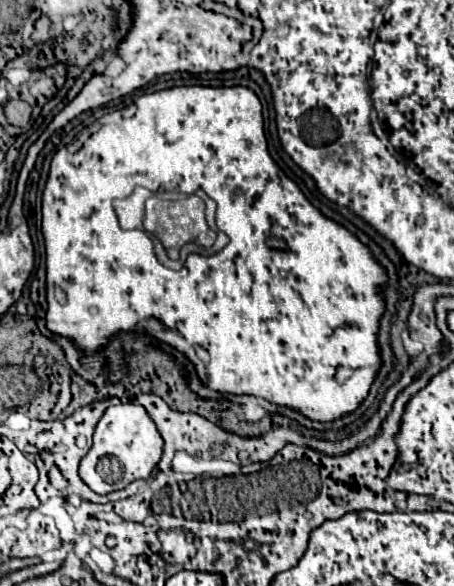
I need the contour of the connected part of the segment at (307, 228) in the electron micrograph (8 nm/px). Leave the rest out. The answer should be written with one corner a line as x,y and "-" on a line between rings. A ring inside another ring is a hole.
183,85
183,87
171,87
171,89
161,89
155,93
145,93
133,101
133,105
111,111
97,119
93,125
81,131
81,145
75,139
71,145
63,147
61,151
55,153
52,158
47,177
47,185
43,191
43,239
45,239
45,257
47,257
47,277
45,277
45,289
47,289
47,321
57,319
57,309
59,321
81,321
81,367
93,371
107,367
107,357
103,355
109,341
117,335
117,331
137,331
137,333
147,333
153,339
167,343
181,351
197,371
197,377
209,387
219,393
231,393
231,395
255,395
265,401
271,401
279,407
289,407
295,409
297,413
305,415
311,421
335,421
341,419
349,413
353,413
365,399
367,393
377,377
379,365
373,361
373,353
379,353
379,319
385,313
385,295
383,291
387,289
387,269
371,255
371,249
363,245
349,229
343,225
335,223
333,219
325,217
317,207
309,203
309,199
301,193
297,183
293,183
271,159
267,151
267,139
263,131
263,113
261,113
261,101
257,95
243,85
237,87
209,87
209,85
-
137,185
147,187
149,191
165,191
171,187
171,191
177,193
195,193
197,189
203,189
215,203
217,203
217,227
229,235
229,245
221,249
219,253
205,255
205,253
191,253
183,267
179,271
167,269
159,263
153,241
145,231
133,229
133,231
123,231
117,221
117,215
113,211
113,199
115,197
127,197
133,193
-
57,289
65,291
67,301
57,299
-
195,347
201,347
209,353
209,365
205,365
199,357

